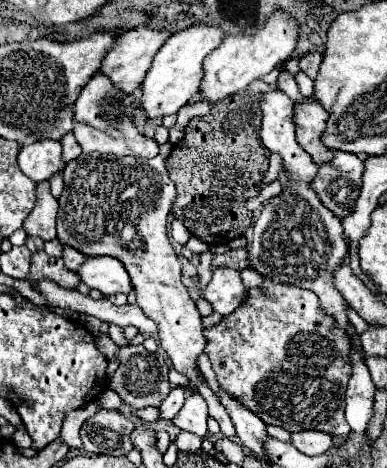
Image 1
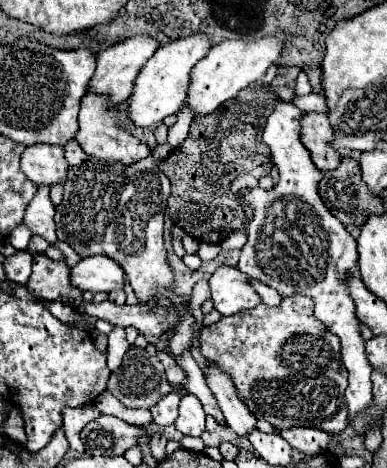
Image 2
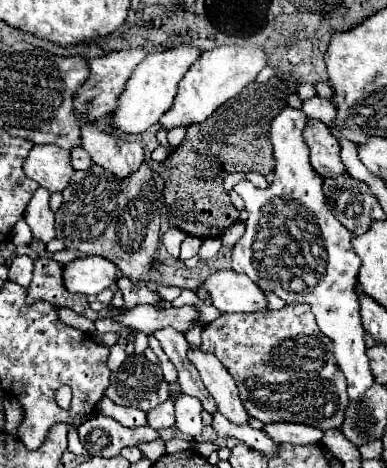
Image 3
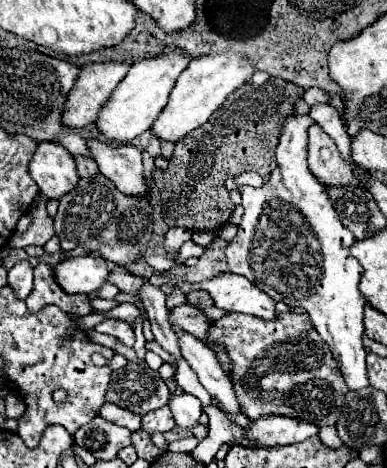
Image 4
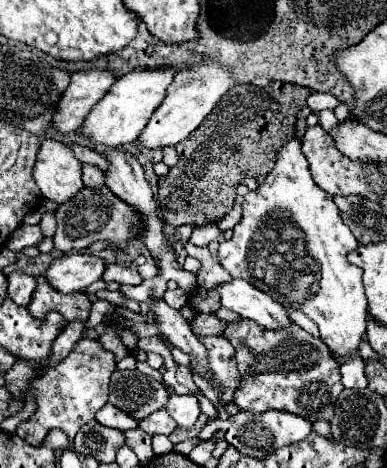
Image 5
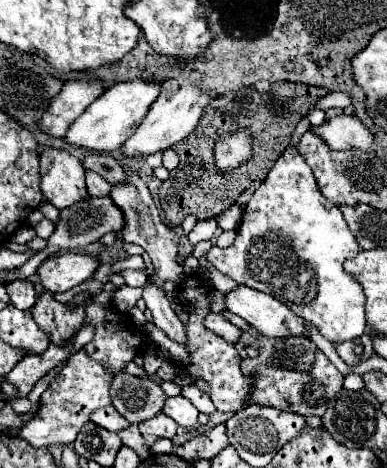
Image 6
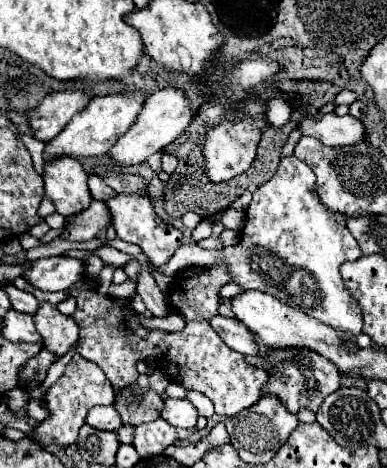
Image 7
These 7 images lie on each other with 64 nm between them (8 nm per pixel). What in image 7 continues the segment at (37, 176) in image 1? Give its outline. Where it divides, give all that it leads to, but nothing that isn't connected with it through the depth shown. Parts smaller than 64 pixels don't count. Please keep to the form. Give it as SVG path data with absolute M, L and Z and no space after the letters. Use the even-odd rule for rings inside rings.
M60 158L60 160L46 162L44 170L46 170L44 188L46 188L46 194L50 196L50 200L54 202L58 214L62 214L64 218L68 218L68 216L76 216L76 214L84 212L90 206L92 196L90 196L88 184L86 184L88 174L84 172L82 164L76 158Z

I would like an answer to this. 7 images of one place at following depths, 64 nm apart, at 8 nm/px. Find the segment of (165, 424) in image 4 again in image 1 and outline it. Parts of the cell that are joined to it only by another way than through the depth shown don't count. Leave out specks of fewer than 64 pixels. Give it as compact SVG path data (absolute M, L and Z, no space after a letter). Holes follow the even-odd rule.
M172 388L172 392L162 400L162 404L158 406L158 412L160 412L160 418L162 420L172 420L176 414L178 414L178 410L182 408L182 404L184 404L184 400L186 400L186 392L184 392L184 388Z

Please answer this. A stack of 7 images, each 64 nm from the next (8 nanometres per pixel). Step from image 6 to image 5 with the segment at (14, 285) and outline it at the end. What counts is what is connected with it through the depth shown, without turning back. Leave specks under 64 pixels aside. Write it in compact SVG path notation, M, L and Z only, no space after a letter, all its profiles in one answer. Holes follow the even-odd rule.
M12 272L8 276L8 296L18 306L28 306L32 300L32 294L36 290L36 280L22 272Z

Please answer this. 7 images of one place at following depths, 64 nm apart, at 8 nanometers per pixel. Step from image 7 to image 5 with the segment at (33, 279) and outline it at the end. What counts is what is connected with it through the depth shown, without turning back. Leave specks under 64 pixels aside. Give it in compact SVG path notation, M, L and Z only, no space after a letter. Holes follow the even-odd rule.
M64 254L48 266L44 278L52 288L62 294L84 292L90 284L98 282L104 272L104 260L94 254Z

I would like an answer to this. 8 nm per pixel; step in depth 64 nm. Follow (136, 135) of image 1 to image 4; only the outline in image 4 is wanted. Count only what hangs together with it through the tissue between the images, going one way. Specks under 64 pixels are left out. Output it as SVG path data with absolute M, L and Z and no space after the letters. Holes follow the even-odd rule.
M88 140L88 148L92 152L92 158L98 162L100 172L126 196L148 196L148 186L144 184L144 174L142 174L142 154L138 148L130 144L116 144L110 146L106 142L98 140Z

